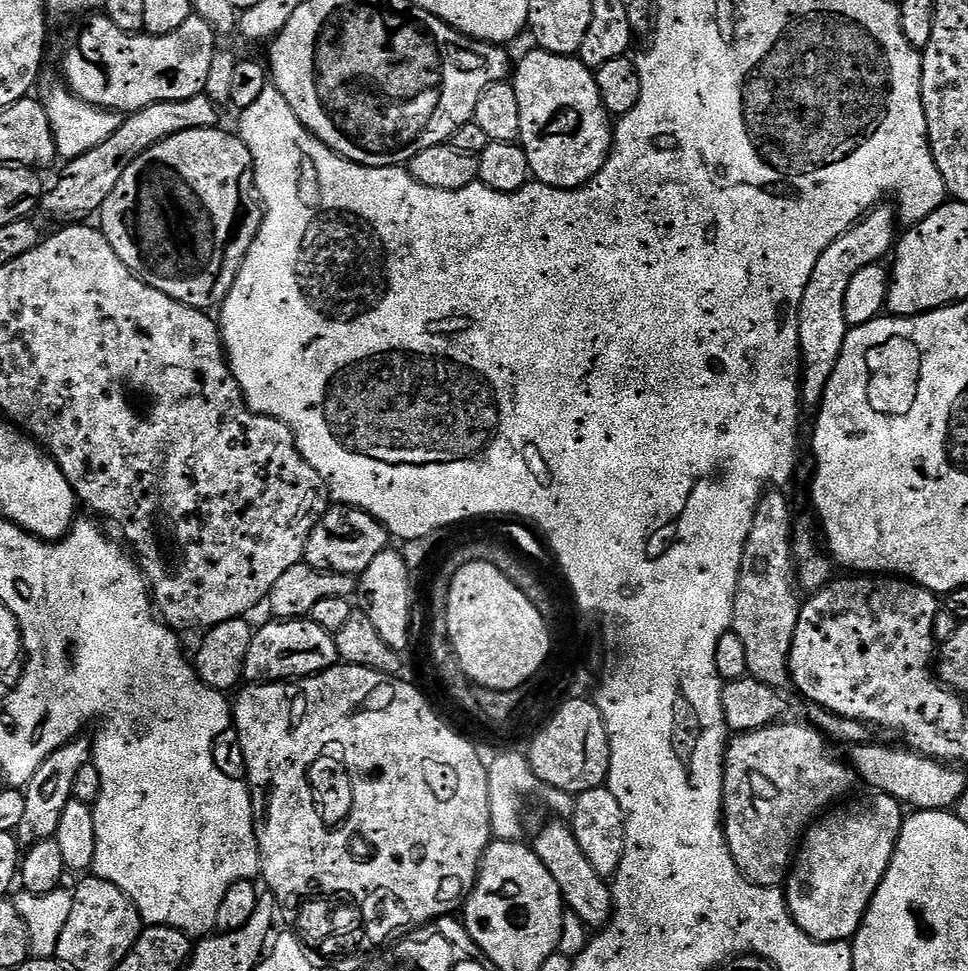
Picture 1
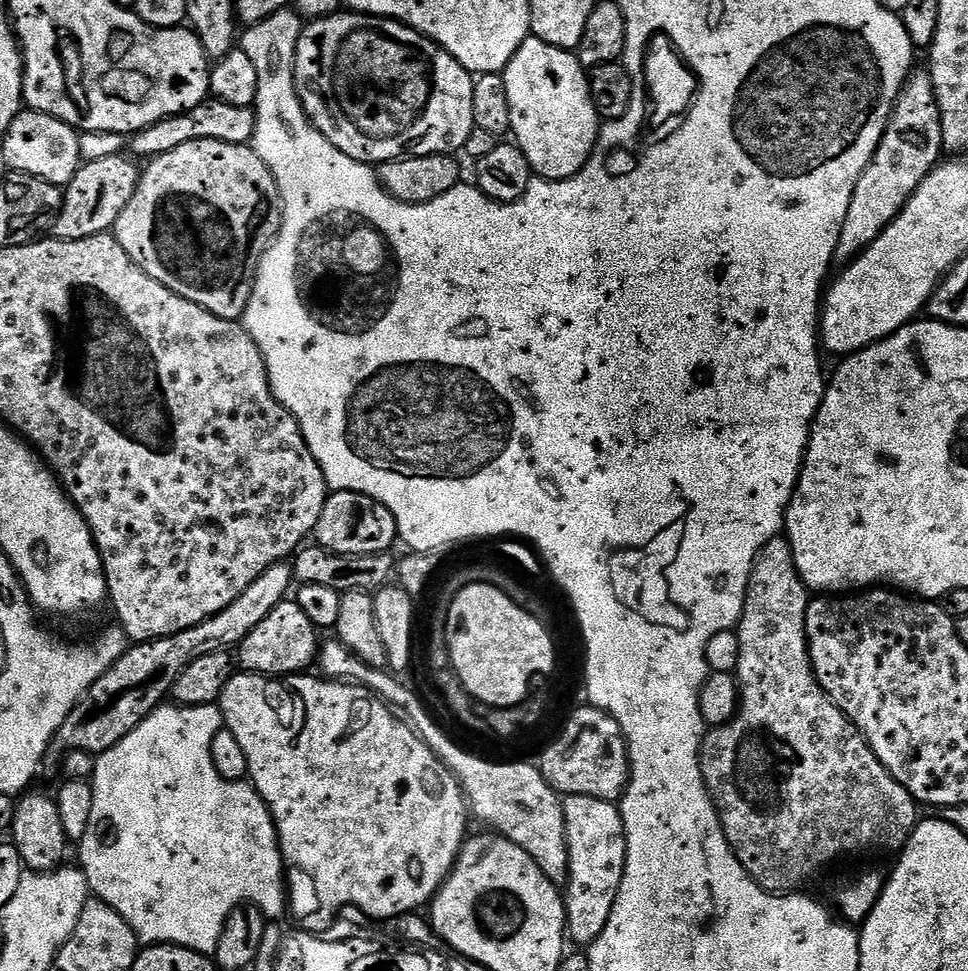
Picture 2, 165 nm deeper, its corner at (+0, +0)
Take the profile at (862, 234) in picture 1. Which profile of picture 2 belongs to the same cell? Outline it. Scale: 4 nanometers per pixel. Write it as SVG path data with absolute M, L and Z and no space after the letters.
M913 71L892 108L892 116L878 150L874 150L874 158L870 158L862 178L858 178L858 186L854 186L854 198L850 210L846 210L846 222L842 222L842 234L838 238L837 261L855 260L882 230L886 230L886 226L890 226L890 222L894 222L918 186L922 186L932 169L941 163L943 152L942 118L936 104L934 82L927 71Z

